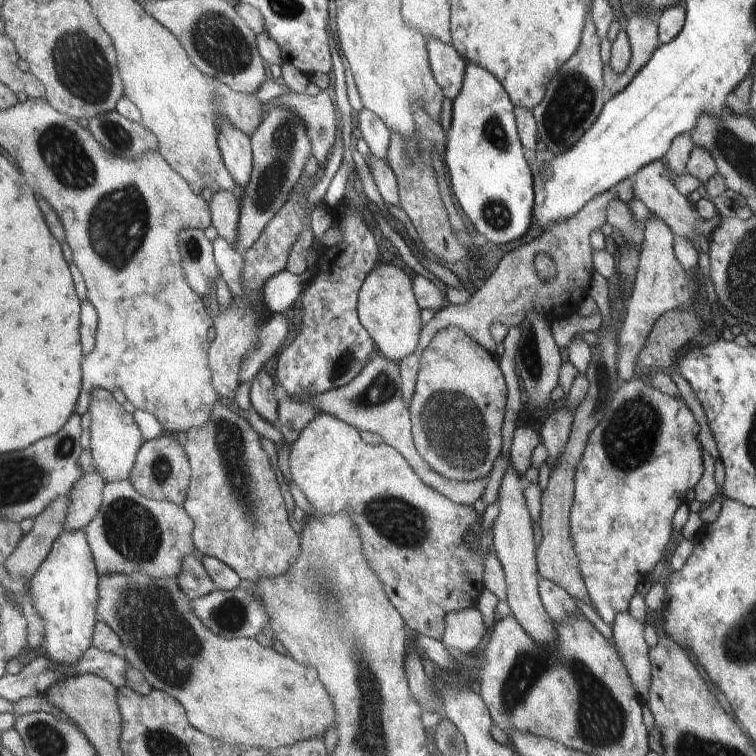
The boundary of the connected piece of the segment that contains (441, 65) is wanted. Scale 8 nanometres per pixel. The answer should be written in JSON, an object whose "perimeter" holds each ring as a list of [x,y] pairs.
{"perimeter":[[[438,38],[427,40],[430,60],[438,84],[449,98],[455,102],[465,88],[469,62],[452,45],[444,44]]]}

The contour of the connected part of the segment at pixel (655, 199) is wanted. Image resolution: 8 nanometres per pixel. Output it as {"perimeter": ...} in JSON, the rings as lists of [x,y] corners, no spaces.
{"perimeter":[[[663,160],[655,161],[651,164],[646,164],[644,168],[638,170],[637,175],[632,179],[636,199],[642,201],[648,207],[649,211],[656,214],[672,230],[674,236],[684,238],[690,244],[697,238],[698,241],[701,241],[705,245],[712,240],[710,236],[714,234],[714,230],[718,228],[718,224],[722,224],[722,217],[719,215],[711,220],[701,218],[686,196],[680,194],[675,188],[673,177],[664,169],[663,164]]]}

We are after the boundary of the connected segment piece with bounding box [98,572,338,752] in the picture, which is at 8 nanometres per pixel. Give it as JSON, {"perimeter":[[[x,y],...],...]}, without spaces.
{"perimeter":[[[118,572],[118,574],[106,576],[106,578],[100,576],[100,588],[99,621],[106,622],[120,636],[126,648],[126,659],[130,664],[134,668],[138,668],[149,679],[150,685],[154,689],[161,689],[177,698],[185,706],[185,711],[189,714],[189,722],[195,728],[200,729],[201,732],[208,734],[208,736],[214,739],[221,739],[225,742],[230,742],[230,744],[238,744],[238,746],[244,749],[260,748],[275,752],[277,749],[290,749],[298,742],[303,742],[304,740],[312,740],[312,738],[320,738],[320,736],[326,737],[326,732],[332,726],[337,725],[336,706],[334,706],[332,696],[330,696],[330,692],[322,683],[316,668],[306,668],[304,664],[300,664],[300,661],[294,659],[291,655],[280,654],[278,650],[274,650],[272,647],[266,648],[266,646],[262,646],[255,639],[241,637],[227,640],[222,636],[218,636],[218,634],[215,634],[206,626],[204,620],[194,610],[190,596],[184,592],[184,588],[182,588],[177,578],[154,578],[148,572],[128,572],[128,574],[120,574]]]}

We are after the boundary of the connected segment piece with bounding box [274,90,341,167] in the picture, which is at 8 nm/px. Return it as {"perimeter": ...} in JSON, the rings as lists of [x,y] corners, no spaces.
{"perimeter":[[[326,90],[318,95],[282,94],[274,101],[276,106],[286,106],[308,122],[314,155],[322,167],[326,166],[341,127],[341,120],[337,118],[339,108],[332,91]]]}

